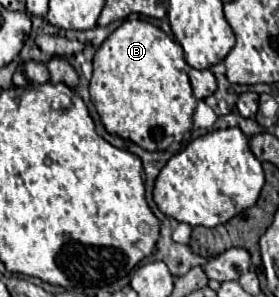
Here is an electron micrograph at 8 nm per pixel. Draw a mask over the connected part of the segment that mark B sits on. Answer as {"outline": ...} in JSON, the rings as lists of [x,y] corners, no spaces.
{"outline":[[[139,18],[125,20],[93,56],[89,94],[105,130],[149,152],[179,144],[193,126],[197,106],[187,68],[183,48],[161,28]]]}

